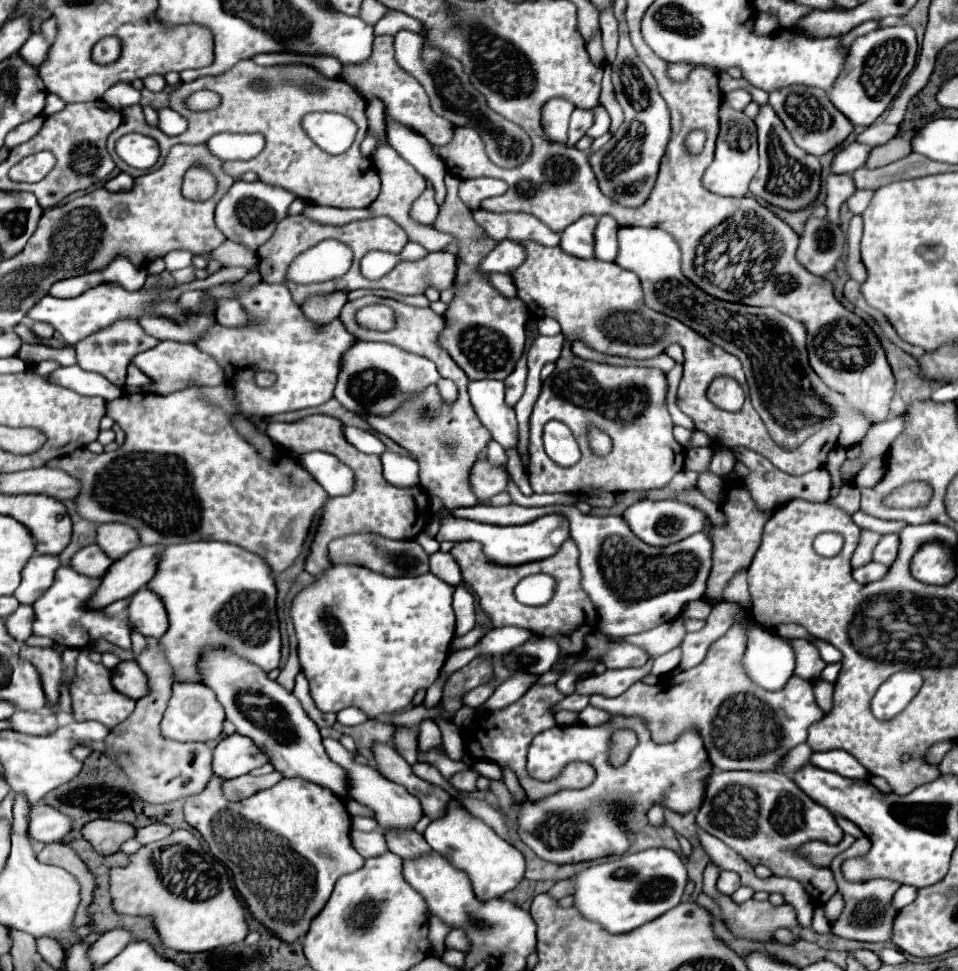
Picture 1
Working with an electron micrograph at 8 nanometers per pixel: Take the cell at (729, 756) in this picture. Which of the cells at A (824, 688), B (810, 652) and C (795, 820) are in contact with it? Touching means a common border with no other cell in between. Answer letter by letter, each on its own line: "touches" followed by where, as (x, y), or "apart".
A: touches (815, 699)
B: touches (803, 678)
C: touches (745, 770)

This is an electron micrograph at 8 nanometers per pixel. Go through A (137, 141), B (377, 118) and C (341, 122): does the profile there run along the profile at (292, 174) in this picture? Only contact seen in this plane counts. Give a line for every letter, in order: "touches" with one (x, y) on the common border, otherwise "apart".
A: touches (151, 138)
B: touches (366, 116)
C: touches (317, 144)

